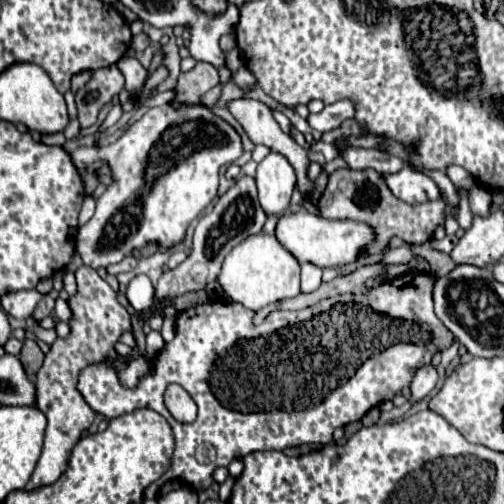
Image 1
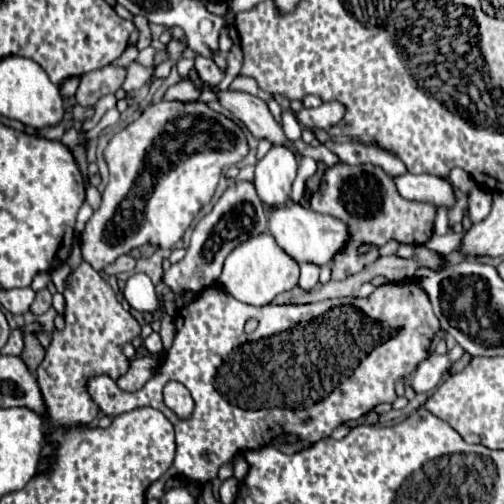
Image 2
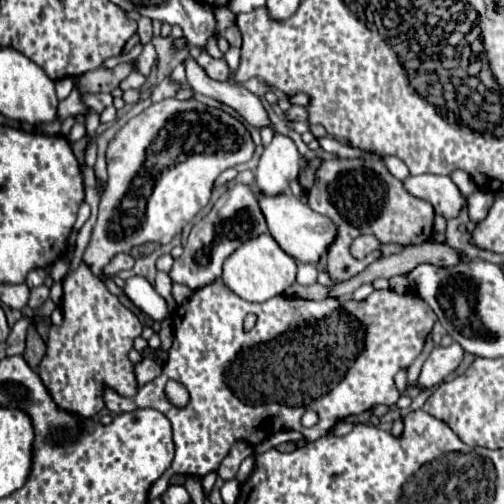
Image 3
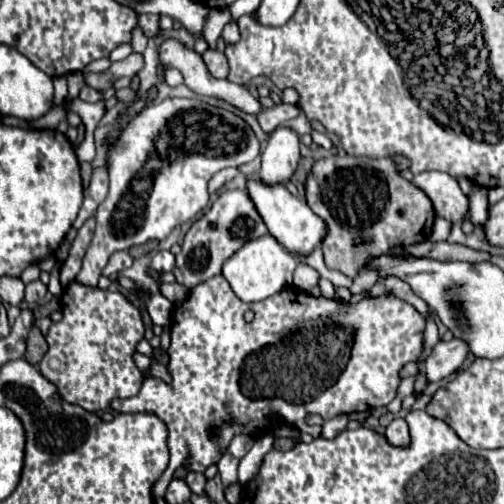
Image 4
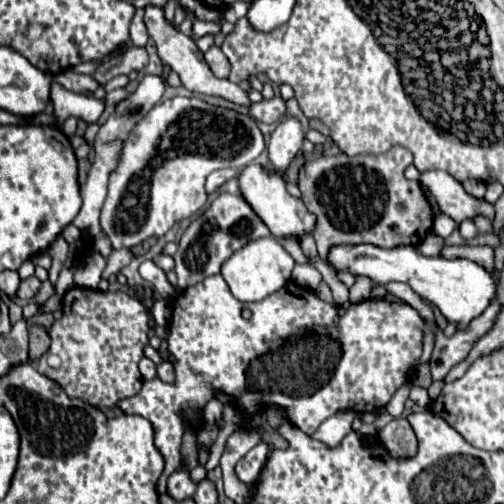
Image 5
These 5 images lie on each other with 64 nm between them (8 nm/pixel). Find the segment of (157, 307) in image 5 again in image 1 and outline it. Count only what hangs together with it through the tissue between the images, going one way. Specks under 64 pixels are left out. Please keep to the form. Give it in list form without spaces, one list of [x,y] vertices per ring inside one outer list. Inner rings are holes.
[[[136,276],[126,288],[126,298],[136,312],[144,312],[154,304],[154,286],[146,276]]]

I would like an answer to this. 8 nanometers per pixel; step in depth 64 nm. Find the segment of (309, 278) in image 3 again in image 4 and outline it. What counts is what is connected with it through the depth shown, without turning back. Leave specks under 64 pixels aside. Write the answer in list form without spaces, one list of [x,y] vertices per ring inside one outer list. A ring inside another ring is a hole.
[[[308,264],[296,266],[296,272],[294,272],[294,286],[296,288],[310,290],[310,288],[318,286],[318,280],[320,280],[320,274],[312,266],[308,266]]]

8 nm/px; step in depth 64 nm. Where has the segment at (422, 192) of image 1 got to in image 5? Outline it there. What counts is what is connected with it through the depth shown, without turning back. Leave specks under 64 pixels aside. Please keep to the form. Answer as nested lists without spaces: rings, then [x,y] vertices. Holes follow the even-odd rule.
[[[422,172],[420,182],[434,194],[440,210],[456,222],[462,222],[466,218],[474,220],[476,216],[494,220],[494,204],[468,194],[458,180],[448,176],[448,172]]]

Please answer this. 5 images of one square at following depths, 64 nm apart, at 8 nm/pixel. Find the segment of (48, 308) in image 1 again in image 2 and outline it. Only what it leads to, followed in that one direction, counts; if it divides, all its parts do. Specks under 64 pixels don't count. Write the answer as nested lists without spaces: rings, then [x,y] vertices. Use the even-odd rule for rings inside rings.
[[[42,288],[42,290],[36,292],[36,298],[34,298],[32,306],[30,306],[30,312],[32,312],[32,314],[42,314],[42,312],[46,312],[50,306],[52,306],[52,294],[48,292],[48,288]]]

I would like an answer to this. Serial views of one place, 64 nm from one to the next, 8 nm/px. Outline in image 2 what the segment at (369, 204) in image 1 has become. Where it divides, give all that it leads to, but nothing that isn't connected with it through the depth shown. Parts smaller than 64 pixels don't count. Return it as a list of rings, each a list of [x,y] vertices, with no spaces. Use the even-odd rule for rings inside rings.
[[[338,162],[328,166],[318,192],[310,198],[310,208],[320,214],[330,214],[342,220],[348,226],[348,242],[344,246],[344,258],[334,258],[332,280],[344,280],[360,272],[364,266],[372,264],[378,258],[378,246],[384,246],[388,240],[398,240],[402,244],[424,244],[434,234],[436,206],[432,204],[410,204],[392,188],[392,176],[388,176],[380,166],[358,164],[350,166]],[[360,244],[372,244],[364,256],[358,254]]]

